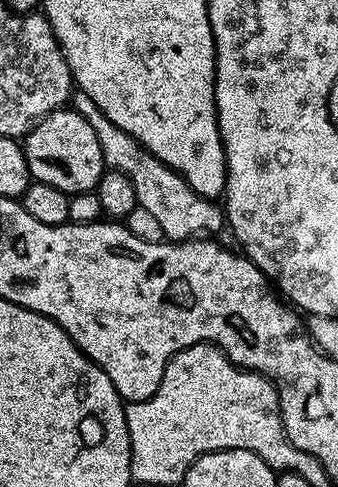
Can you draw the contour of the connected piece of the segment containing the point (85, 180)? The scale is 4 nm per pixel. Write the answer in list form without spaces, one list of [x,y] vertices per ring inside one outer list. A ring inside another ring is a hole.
[[[72,107],[47,113],[26,134],[22,144],[31,180],[50,183],[50,187],[58,187],[69,195],[93,192],[106,170],[102,147],[98,143],[98,135],[94,135],[94,127],[90,127],[84,116]]]

